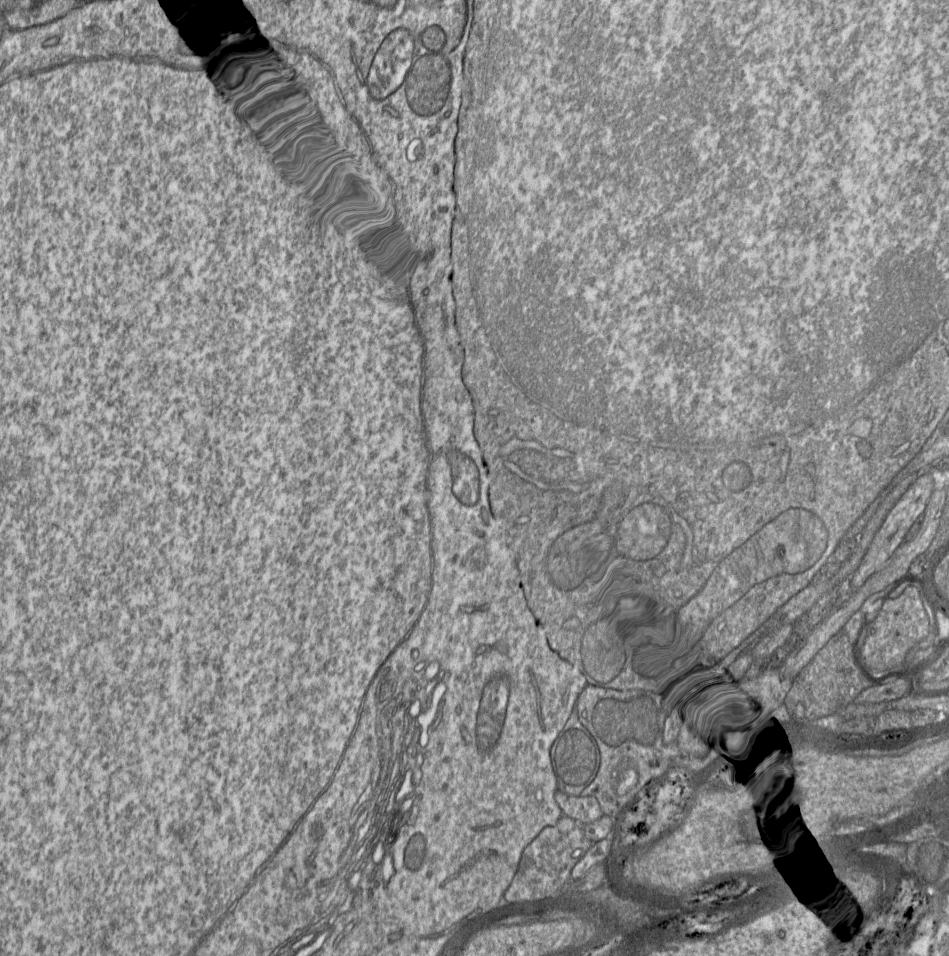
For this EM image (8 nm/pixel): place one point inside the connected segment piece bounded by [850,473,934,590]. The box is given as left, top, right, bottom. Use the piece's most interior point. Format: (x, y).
(911, 505)

